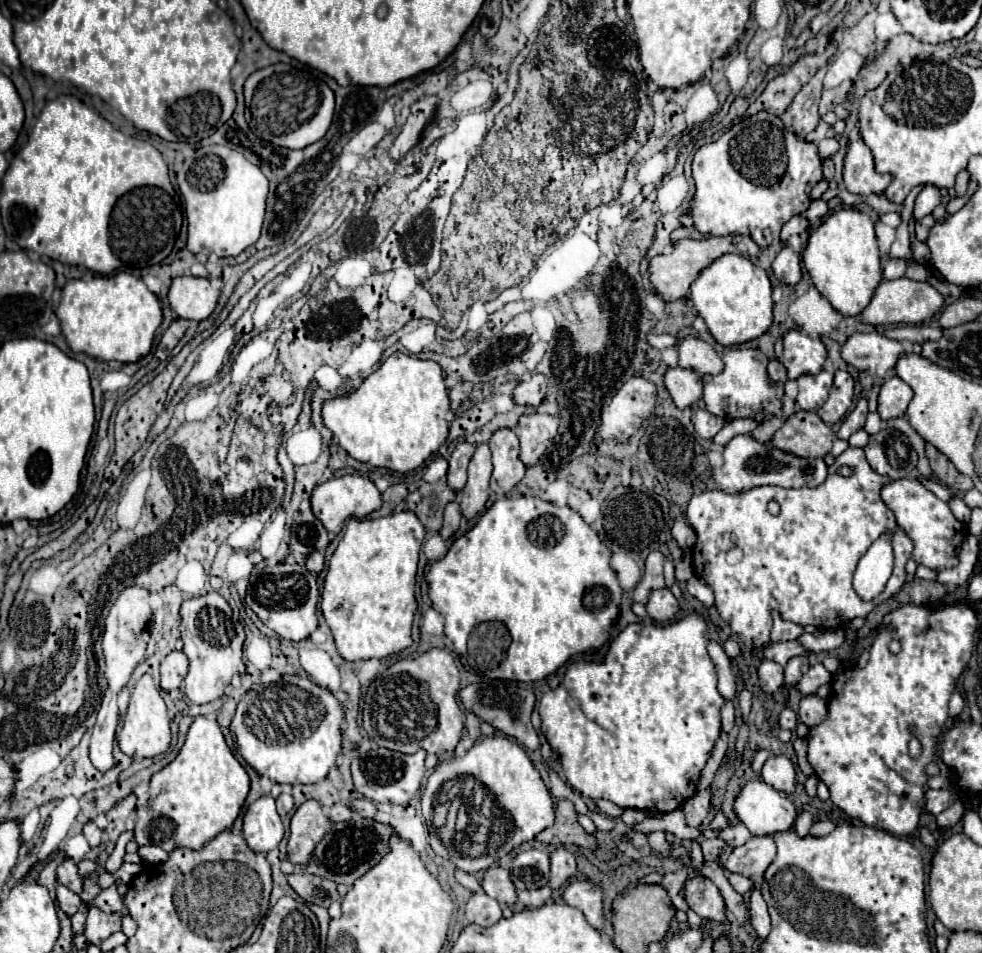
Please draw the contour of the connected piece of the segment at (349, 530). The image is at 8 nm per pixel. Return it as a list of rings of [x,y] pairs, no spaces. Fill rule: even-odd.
[[[398,512],[376,520],[358,520],[352,518],[346,524],[344,538],[340,540],[334,556],[328,562],[328,576],[324,580],[322,592],[322,614],[326,624],[330,626],[336,648],[344,660],[370,660],[370,658],[386,658],[390,654],[398,654],[400,650],[412,644],[412,620],[416,614],[416,570],[418,570],[418,554],[424,542],[426,528],[420,524],[414,512]]]

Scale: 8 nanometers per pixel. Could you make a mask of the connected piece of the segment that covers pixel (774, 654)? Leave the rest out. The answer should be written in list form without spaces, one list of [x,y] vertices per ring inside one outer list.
[[[790,640],[784,644],[772,644],[770,648],[764,650],[764,656],[768,660],[774,660],[774,662],[786,666],[786,662],[794,656],[810,656],[810,650],[806,650],[798,640]]]

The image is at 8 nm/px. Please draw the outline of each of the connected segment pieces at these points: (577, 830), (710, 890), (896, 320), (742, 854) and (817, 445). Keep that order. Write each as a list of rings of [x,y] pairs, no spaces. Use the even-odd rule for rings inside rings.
[[[560,800],[556,804],[556,820],[550,828],[540,832],[536,836],[538,842],[542,844],[552,844],[552,846],[578,846],[578,848],[596,848],[594,836],[586,834],[584,828],[578,824],[578,814],[574,810],[574,804],[570,800]]]
[[[696,878],[696,880],[688,880],[684,884],[686,890],[686,902],[688,906],[706,920],[718,922],[728,926],[728,910],[726,910],[726,902],[720,894],[720,890],[708,880],[708,878]]]
[[[904,278],[898,280],[882,280],[876,288],[872,302],[864,308],[860,318],[868,324],[920,324],[940,312],[944,306],[944,296],[932,288],[928,282],[914,282]]]
[[[752,836],[744,846],[738,846],[732,850],[728,860],[724,862],[724,868],[748,876],[754,882],[760,882],[764,878],[766,868],[776,858],[776,842],[772,836]]]
[[[796,412],[774,434],[772,442],[778,450],[798,458],[824,458],[832,450],[834,432],[820,420],[816,412]]]

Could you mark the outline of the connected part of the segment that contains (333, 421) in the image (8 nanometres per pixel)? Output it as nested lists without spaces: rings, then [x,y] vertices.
[[[396,352],[388,356],[386,362],[374,374],[370,374],[356,392],[328,400],[322,408],[322,418],[324,424],[334,432],[334,438],[352,458],[376,468],[410,472],[422,466],[446,442],[450,428],[450,422],[446,420],[448,412],[450,396],[444,386],[444,374],[440,366],[434,360],[422,360],[418,356]]]

